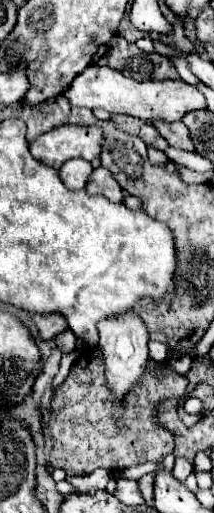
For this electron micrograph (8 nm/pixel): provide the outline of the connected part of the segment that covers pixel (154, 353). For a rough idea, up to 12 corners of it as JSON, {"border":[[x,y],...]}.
{"border":[[149,342],[153,360],[167,360],[169,350],[161,342]]}

